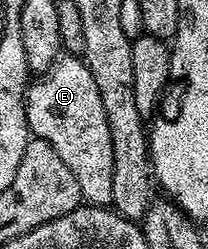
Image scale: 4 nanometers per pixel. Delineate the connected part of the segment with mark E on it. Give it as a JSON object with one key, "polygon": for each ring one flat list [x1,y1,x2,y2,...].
{"polygon":[[61,56,56,59,51,70,47,71,43,76,37,77,35,81,29,85,26,91,26,105,28,107,28,129,33,135,42,140,46,140,54,148,54,152,58,152,58,156,62,156,66,168,70,168,70,172,74,172,74,180,78,180,78,188,80,189,81,199,90,206,107,207,114,196,114,148,110,144,110,124,106,124,106,112,102,109,102,96,98,96,98,84,94,84,94,76,90,72,90,68,84,63,83,57,80,56]]}

